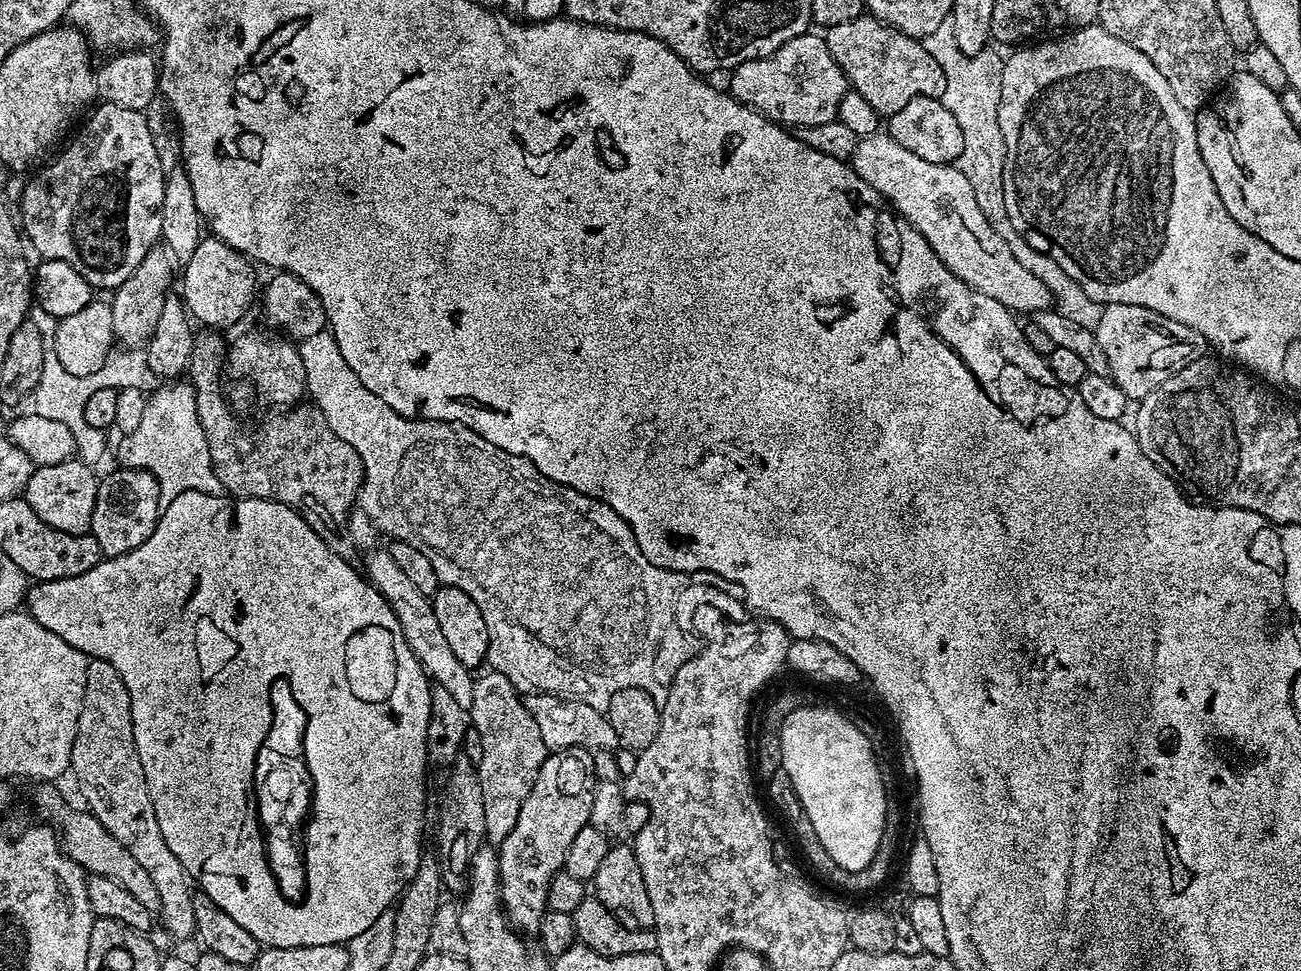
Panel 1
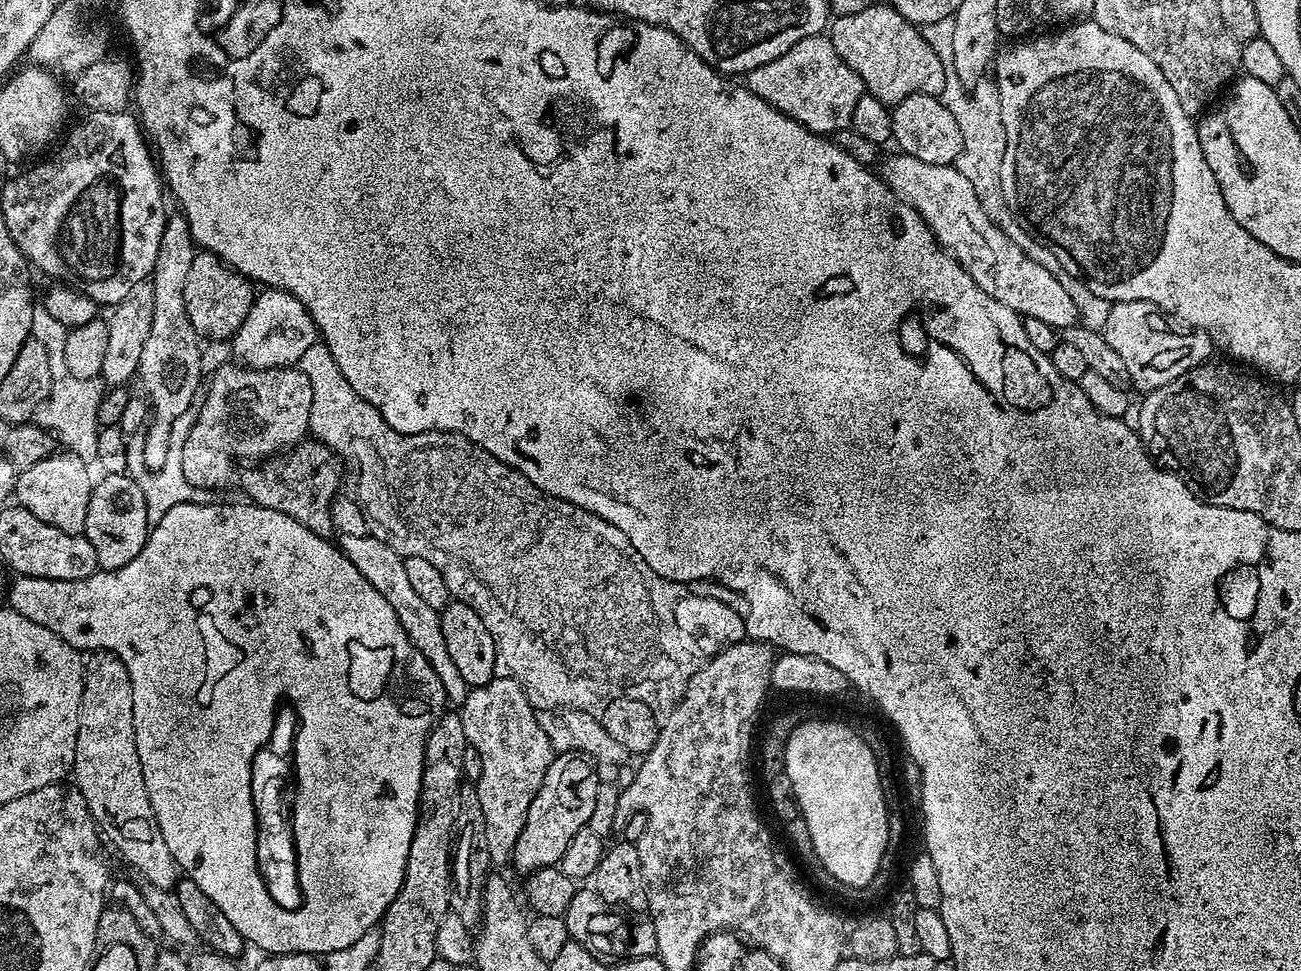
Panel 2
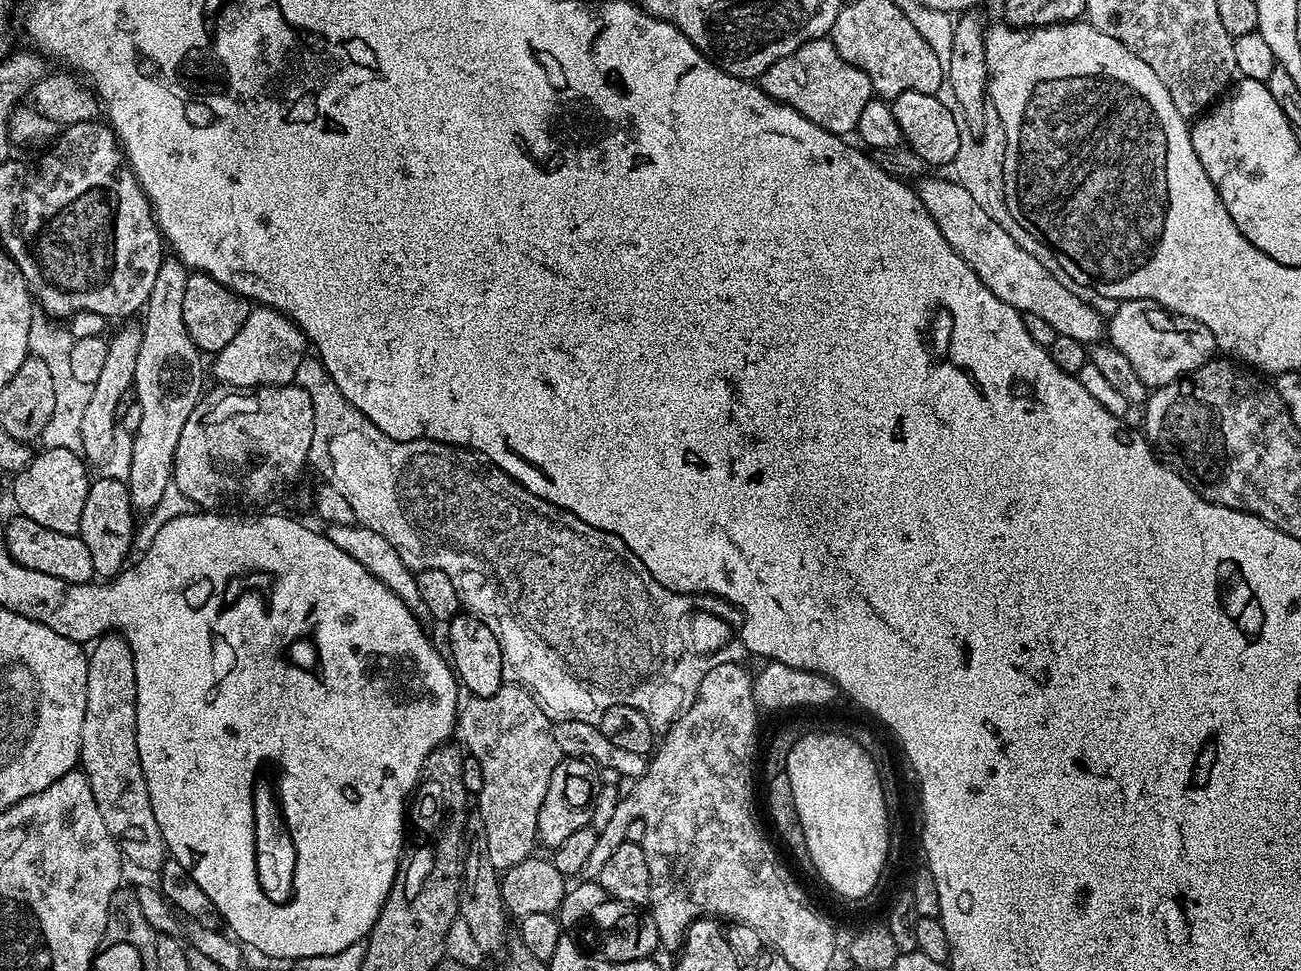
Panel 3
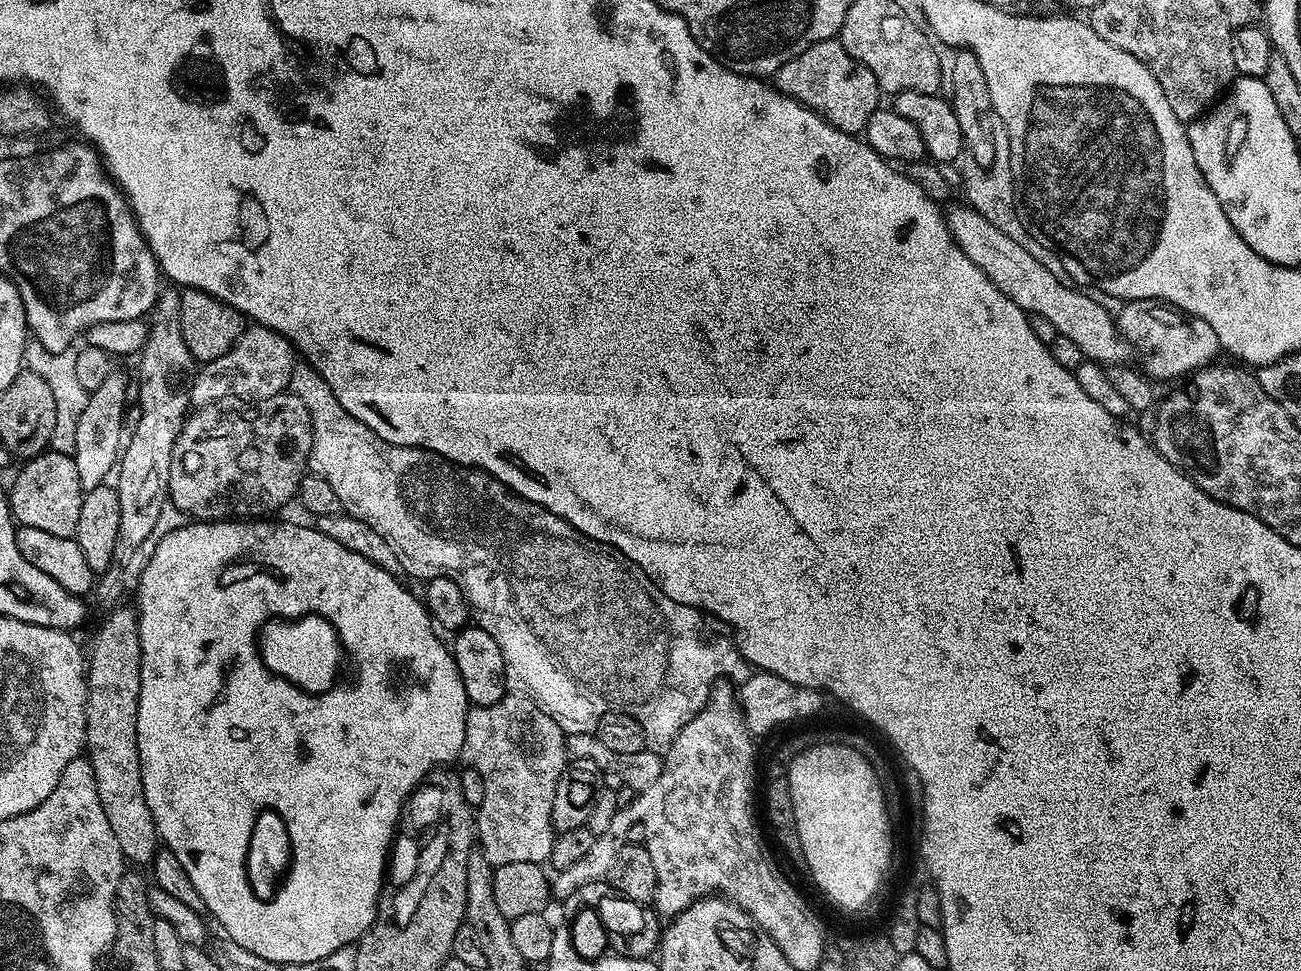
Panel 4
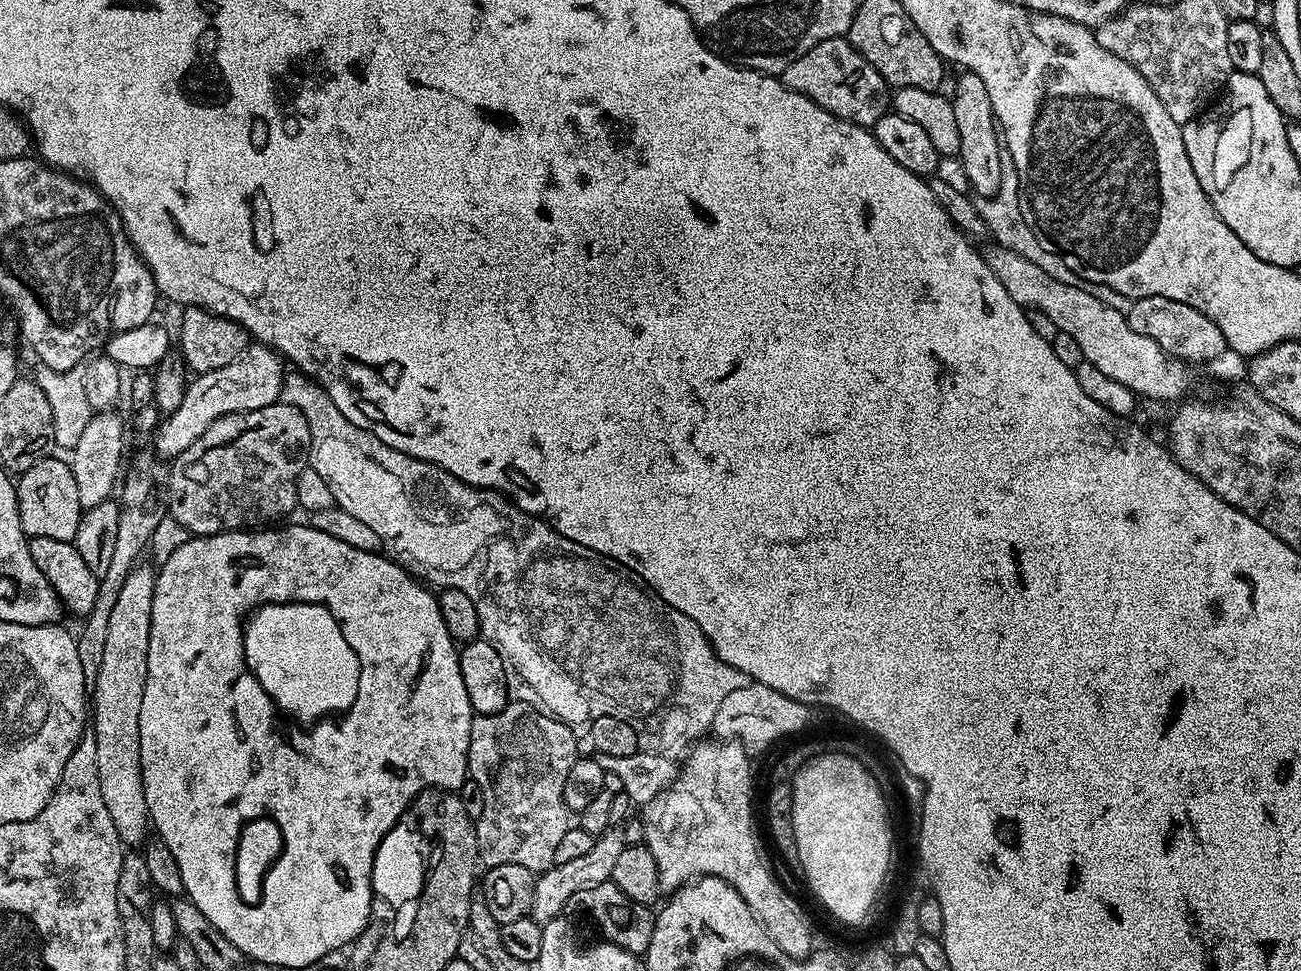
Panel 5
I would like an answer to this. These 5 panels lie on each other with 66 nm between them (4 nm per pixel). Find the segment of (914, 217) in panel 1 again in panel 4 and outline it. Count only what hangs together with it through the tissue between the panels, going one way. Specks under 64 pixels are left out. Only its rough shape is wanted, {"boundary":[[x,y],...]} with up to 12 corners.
{"boundary":[[971,206],[947,209],[962,254],[1084,359],[1124,366],[1113,316],[1061,284]]}

